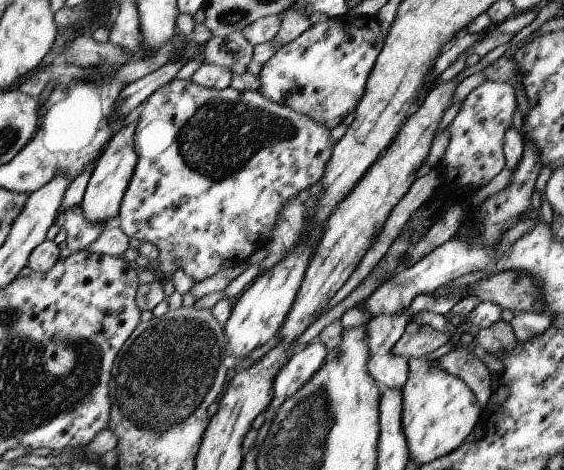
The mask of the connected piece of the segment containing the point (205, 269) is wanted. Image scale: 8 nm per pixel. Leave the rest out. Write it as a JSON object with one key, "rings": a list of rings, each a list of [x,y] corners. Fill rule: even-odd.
{"rings":[[[171,80],[168,84],[157,88],[145,101],[143,111],[137,119],[135,128],[135,150],[138,152],[138,164],[135,166],[134,176],[128,185],[126,196],[119,208],[119,216],[115,223],[129,238],[137,238],[143,242],[151,242],[158,248],[158,266],[156,273],[160,278],[172,277],[178,269],[175,262],[180,260],[184,273],[192,276],[195,282],[206,280],[220,270],[240,266],[243,262],[255,259],[263,252],[269,242],[270,233],[276,224],[276,219],[282,205],[290,198],[298,196],[301,190],[316,182],[321,182],[326,166],[330,164],[332,156],[332,142],[330,142],[330,128],[317,123],[310,117],[301,115],[289,106],[268,100],[260,91],[247,90],[238,92],[231,86],[222,90],[209,89],[191,80]]]}

